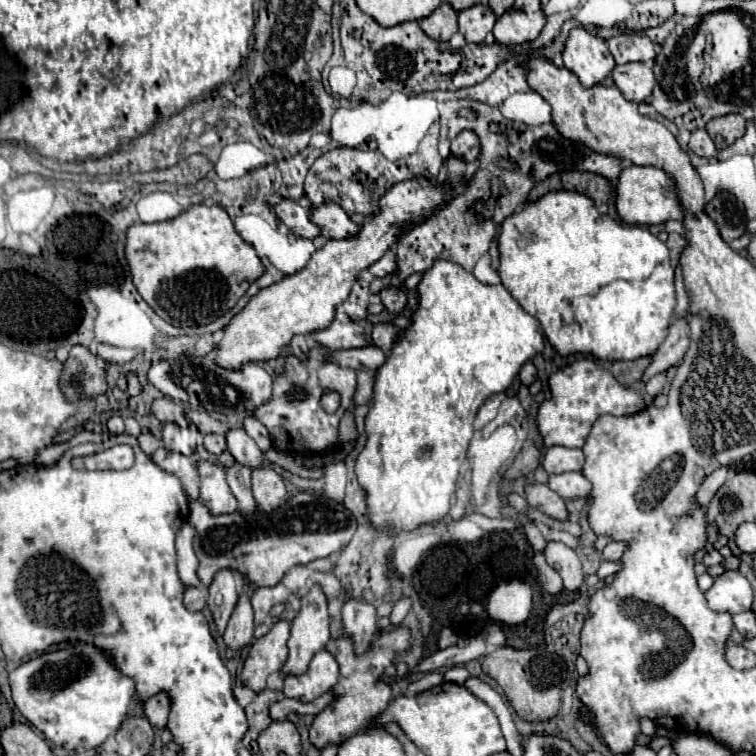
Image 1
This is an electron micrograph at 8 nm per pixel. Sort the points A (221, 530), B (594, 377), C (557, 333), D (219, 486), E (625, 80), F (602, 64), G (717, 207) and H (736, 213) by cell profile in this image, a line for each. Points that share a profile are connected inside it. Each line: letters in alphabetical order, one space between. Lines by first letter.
A
B
C
D
E
F
G H

